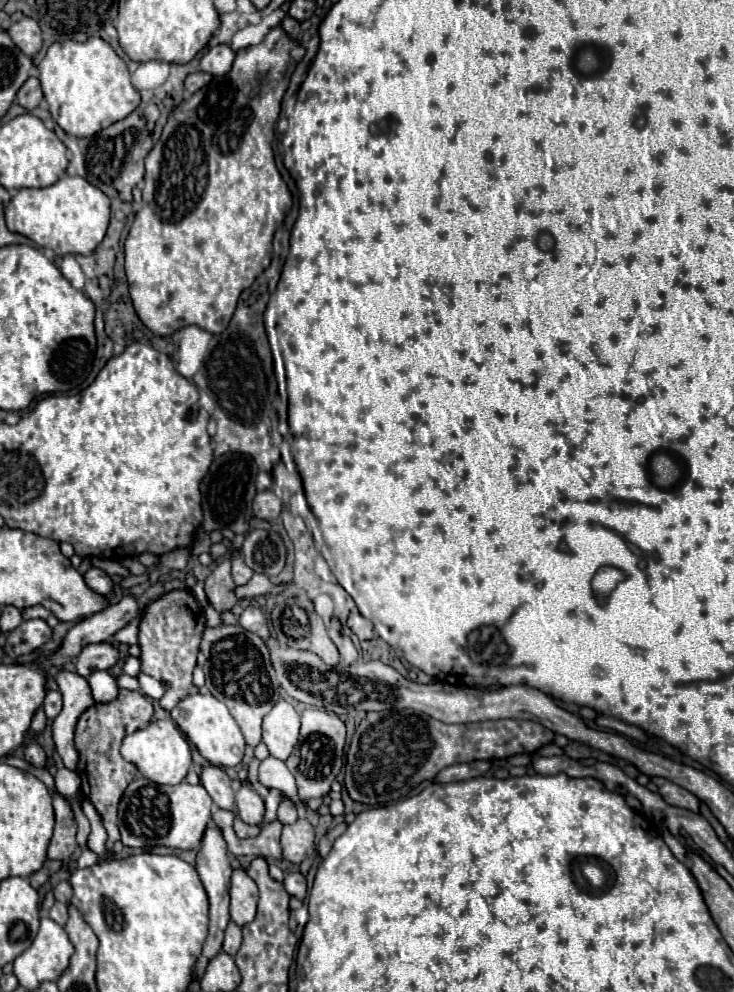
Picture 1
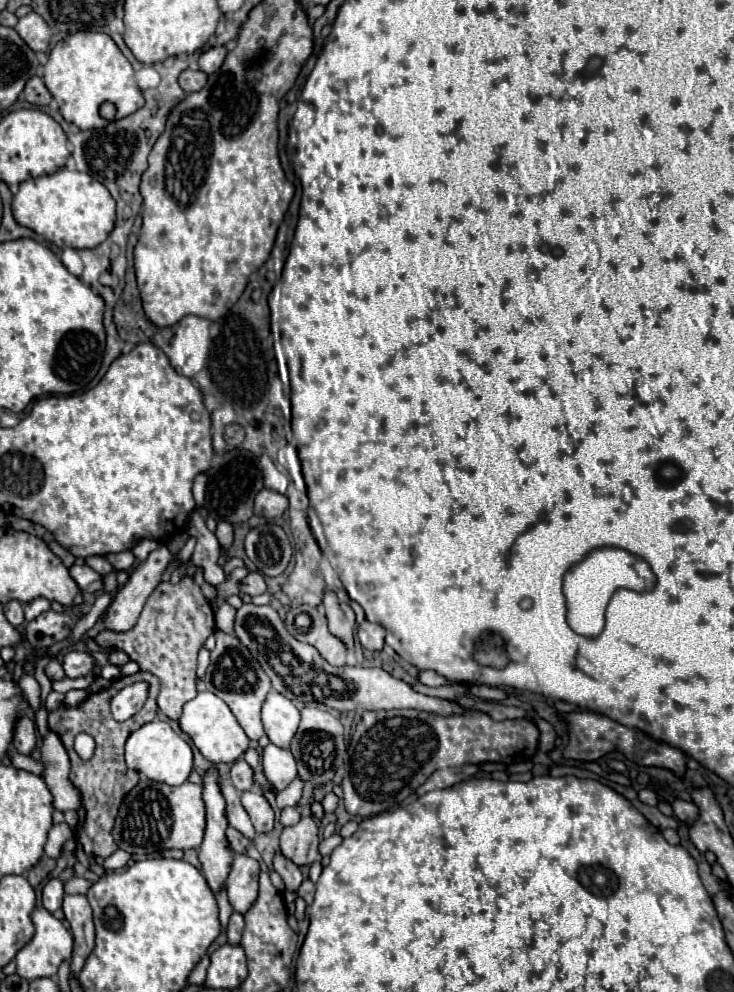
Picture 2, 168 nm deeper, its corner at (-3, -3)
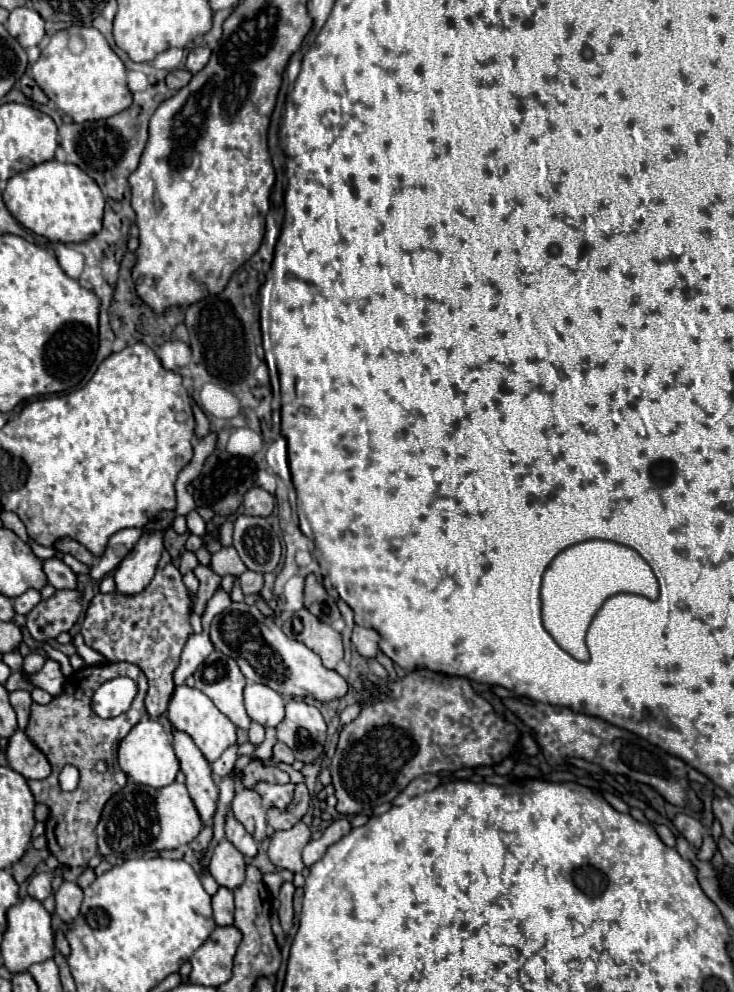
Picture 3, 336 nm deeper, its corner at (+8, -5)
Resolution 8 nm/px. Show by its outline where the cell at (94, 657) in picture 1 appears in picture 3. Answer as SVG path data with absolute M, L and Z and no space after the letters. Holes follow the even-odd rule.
M46 659L44 667L36 673L36 675L28 675L30 681L48 691L52 697L60 695L62 693L62 685L64 685L64 675L62 675L62 669L60 669L60 663L54 661L54 659Z

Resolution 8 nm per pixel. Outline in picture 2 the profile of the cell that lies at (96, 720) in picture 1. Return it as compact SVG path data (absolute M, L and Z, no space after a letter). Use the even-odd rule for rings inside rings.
M139 671L139 673L129 675L129 677L121 675L121 677L113 679L107 689L101 689L97 693L89 693L89 697L83 703L79 703L77 707L61 705L59 709L49 713L49 729L59 735L59 739L63 741L63 745L65 745L65 749L69 753L69 759L71 759L71 775L69 775L69 779L71 779L73 787L81 793L81 803L83 803L85 813L87 813L85 815L85 823L83 823L83 831L79 835L79 843L81 843L83 851L87 855L91 855L91 857L109 857L113 851L117 851L117 845L115 845L115 841L111 837L111 829L113 829L113 823L115 823L115 817L117 817L117 809L119 809L123 797L139 781L139 777L129 777L131 769L127 769L127 765L125 765L123 747L125 747L127 737L133 731L137 731L141 725L149 723L155 717L155 713L157 713L157 695L159 695L159 679L153 673ZM135 681L147 681L151 685L149 697L147 697L143 709L137 715L133 715L131 719L119 723L119 721L115 721L111 717L109 699L119 689L123 689L123 685L131 685ZM81 731L89 733L97 743L95 755L89 761L83 761L73 749L73 739Z

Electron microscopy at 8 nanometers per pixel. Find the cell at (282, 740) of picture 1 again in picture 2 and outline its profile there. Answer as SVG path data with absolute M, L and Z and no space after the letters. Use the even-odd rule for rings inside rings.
M271 689L271 693L263 701L261 717L271 743L279 747L289 747L299 727L299 709L287 697Z

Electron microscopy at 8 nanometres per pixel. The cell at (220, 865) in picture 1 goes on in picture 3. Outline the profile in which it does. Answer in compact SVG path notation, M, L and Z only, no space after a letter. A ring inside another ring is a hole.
M174 731L172 745L180 761L180 769L186 775L186 789L198 809L202 823L208 825L214 819L218 807L218 785L212 777L210 763L204 759L194 741L180 731Z

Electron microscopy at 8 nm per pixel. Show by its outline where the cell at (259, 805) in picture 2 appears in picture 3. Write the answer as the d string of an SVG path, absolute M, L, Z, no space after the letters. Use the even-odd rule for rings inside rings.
M238 789L234 801L230 805L234 817L246 827L246 831L260 843L268 837L268 823L266 823L266 809L262 799L256 791Z

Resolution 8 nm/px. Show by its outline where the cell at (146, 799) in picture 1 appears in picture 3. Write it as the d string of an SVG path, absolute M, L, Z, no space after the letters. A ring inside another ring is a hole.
M128 779L126 787L120 789L116 795L112 795L102 811L102 817L100 817L100 823L96 827L96 835L98 835L98 855L106 857L106 855L116 855L116 857L122 857L122 859L138 859L140 855L144 853L150 853L150 851L162 851L162 849L178 849L182 845L188 845L192 843L198 833L202 829L202 823L200 823L200 817L198 817L198 811L186 791L186 785L182 783L172 783L168 787L162 787L162 789L154 789L154 787L148 787L148 785L138 785L134 783L132 779Z

